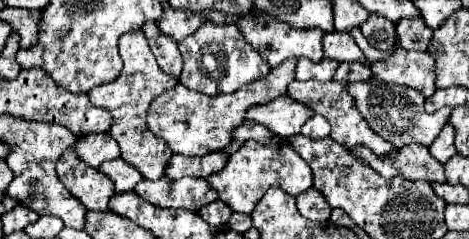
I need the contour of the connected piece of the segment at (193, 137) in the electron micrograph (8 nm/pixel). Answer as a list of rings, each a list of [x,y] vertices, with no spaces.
[[[287,59],[279,67],[271,69],[265,79],[257,79],[257,83],[249,83],[241,87],[241,91],[235,91],[233,95],[215,95],[207,97],[197,91],[189,91],[185,85],[177,85],[165,93],[161,93],[157,99],[153,99],[149,111],[147,111],[147,127],[149,131],[163,139],[173,153],[195,157],[195,155],[207,155],[213,151],[223,151],[233,141],[233,131],[245,121],[245,111],[251,105],[269,103],[281,95],[285,95],[287,85],[295,81],[295,65],[297,59]]]

